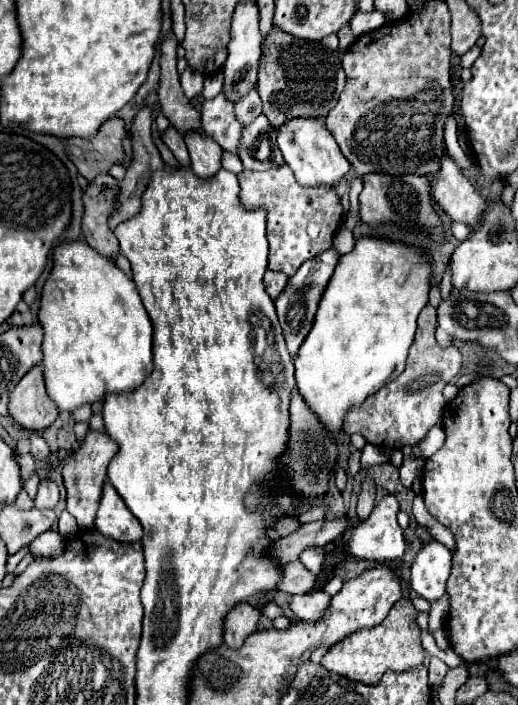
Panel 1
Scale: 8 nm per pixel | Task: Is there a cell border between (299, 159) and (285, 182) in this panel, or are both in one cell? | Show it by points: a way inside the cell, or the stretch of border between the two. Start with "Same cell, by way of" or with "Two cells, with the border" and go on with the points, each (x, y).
Two cells, with the border (284, 164), (289, 166), (297, 183), (303, 187), (329, 186), (335, 188)

